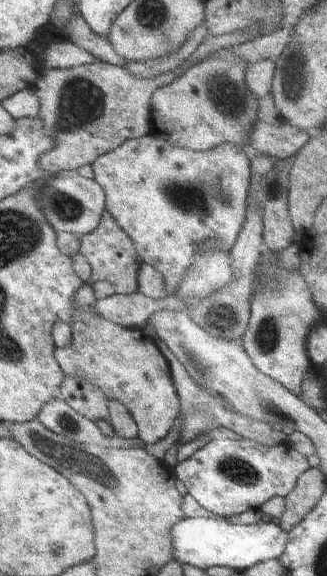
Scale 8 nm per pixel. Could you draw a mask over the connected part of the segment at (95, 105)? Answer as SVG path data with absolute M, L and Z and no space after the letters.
M256 25L243 33L207 37L185 64L173 72L149 80L131 75L125 67L101 61L76 68L42 70L35 80L33 91L40 101L42 126L54 140L54 148L39 156L40 170L55 175L70 174L77 167L92 165L99 156L112 152L124 141L152 133L152 127L149 127L149 101L155 89L177 79L189 67L189 63L206 59L219 49L255 39L258 32Z

